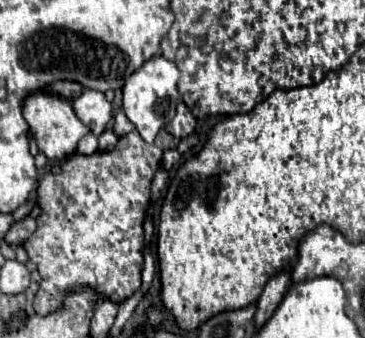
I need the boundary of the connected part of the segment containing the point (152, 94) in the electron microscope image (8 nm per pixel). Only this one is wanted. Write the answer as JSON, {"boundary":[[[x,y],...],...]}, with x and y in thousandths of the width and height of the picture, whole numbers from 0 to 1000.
{"boundary":[[[427,166],[422,178],[405,178],[378,213],[367,213],[340,249],[340,337],[405,426],[416,426],[427,396],[477,349],[482,314],[493,302],[482,243],[488,243],[482,189],[444,166]]]}

